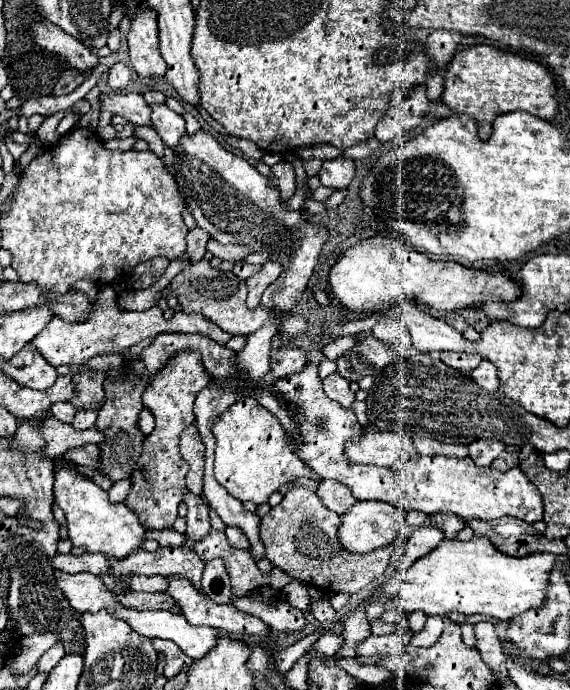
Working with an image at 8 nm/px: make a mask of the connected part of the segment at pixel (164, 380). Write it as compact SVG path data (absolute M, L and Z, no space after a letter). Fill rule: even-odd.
M180 352L172 358L150 382L152 386L144 390L144 406L152 412L156 426L144 438L144 452L138 460L136 470L130 476L130 492L124 504L136 512L140 524L146 530L172 530L172 524L178 518L178 504L186 492L186 472L188 462L178 452L178 442L182 430L194 422L192 404L202 388L210 384L210 376L204 372L198 352Z

